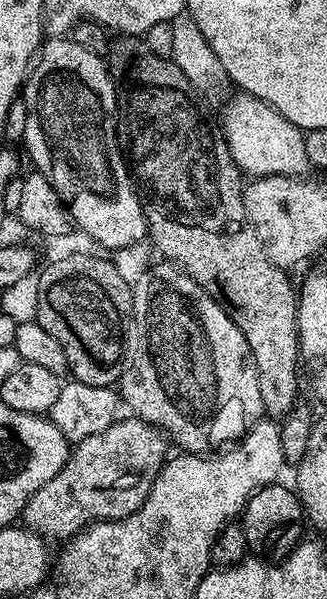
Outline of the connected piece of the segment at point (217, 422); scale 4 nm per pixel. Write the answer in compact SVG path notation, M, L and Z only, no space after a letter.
M173 263L161 264L152 266L147 273L140 274L138 282L135 280L132 285L134 298L130 304L130 316L124 326L124 352L120 362L120 386L122 385L120 397L125 408L127 405L130 408L127 410L133 416L139 417L141 421L146 421L162 430L163 434L173 444L175 441L179 445L177 447L179 450L209 455L238 441L255 423L263 420L264 412L260 399L256 363L250 353L248 339L240 331L240 327L236 327L236 323L230 318L227 306L208 291L204 291L204 287L200 287L200 283L196 283L196 279L191 277L185 269L180 269Z

